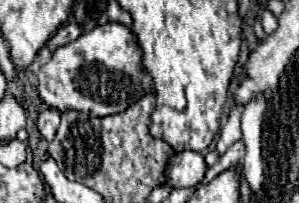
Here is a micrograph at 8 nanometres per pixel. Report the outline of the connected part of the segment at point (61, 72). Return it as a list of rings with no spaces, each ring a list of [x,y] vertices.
[[[110,22],[78,36],[74,42],[54,50],[50,60],[38,70],[40,100],[60,112],[78,110],[96,118],[120,114],[134,102],[152,94],[152,78],[144,70],[142,50],[136,34],[124,24]]]

